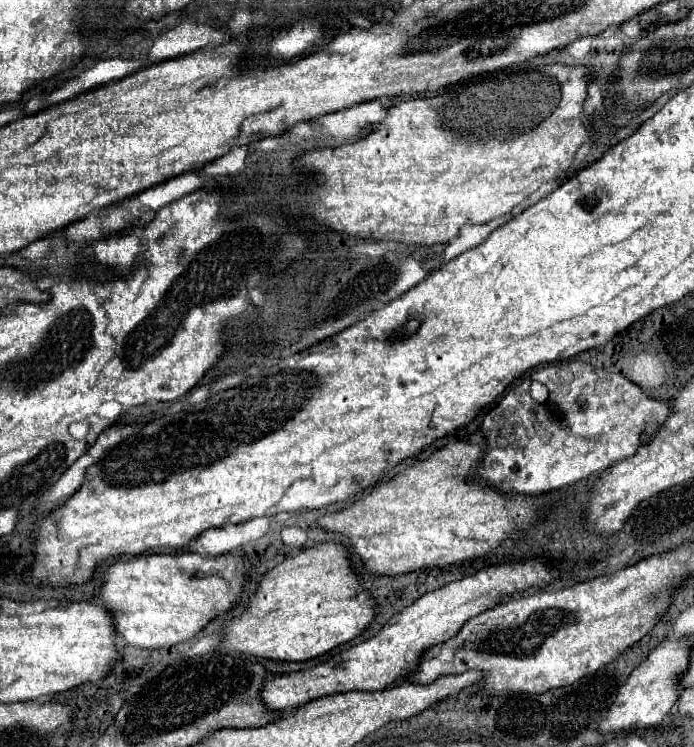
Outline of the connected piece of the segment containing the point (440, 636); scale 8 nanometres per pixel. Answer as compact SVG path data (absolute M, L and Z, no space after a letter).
M545 560L488 565L473 576L461 578L457 582L449 582L439 590L427 592L411 606L395 614L373 638L355 644L351 648L345 648L339 654L339 658L323 662L311 670L267 678L261 688L261 702L269 712L277 714L277 712L295 710L311 700L329 694L351 692L351 690L357 692L385 690L387 686L399 682L411 668L417 666L417 660L425 648L449 640L453 634L459 632L459 628L467 620L471 620L479 612L493 608L497 602L501 602L503 596L511 596L513 592L525 588L539 588L541 584L551 582L555 576L557 574L545 564Z

